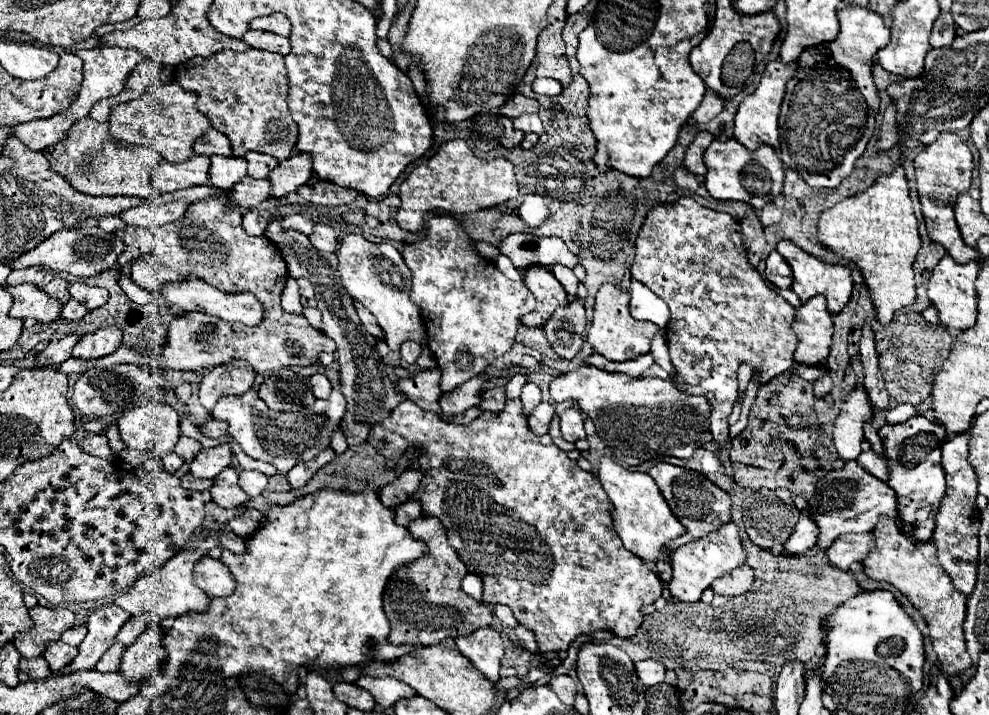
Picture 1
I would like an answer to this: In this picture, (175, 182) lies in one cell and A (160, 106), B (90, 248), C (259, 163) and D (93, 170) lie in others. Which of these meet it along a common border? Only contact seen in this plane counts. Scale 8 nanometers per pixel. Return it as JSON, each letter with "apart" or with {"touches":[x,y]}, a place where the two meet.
{"A":{"touches":[178,162]},"B":"apart","C":"apart","D":{"touches":[152,169]}}

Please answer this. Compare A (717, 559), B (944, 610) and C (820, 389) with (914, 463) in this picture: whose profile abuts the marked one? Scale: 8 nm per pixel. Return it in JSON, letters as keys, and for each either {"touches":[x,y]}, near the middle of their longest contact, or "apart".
{"A":"apart","B":{"touches":[904,532]},"C":"apart"}

